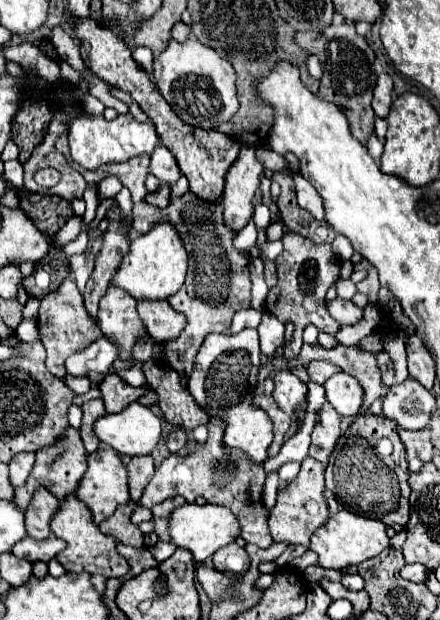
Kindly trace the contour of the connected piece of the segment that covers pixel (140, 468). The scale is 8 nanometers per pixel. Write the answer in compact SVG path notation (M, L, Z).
M135 456L127 464L127 474L129 474L129 494L131 500L137 500L139 494L143 494L143 486L151 480L151 474L155 470L153 456Z

